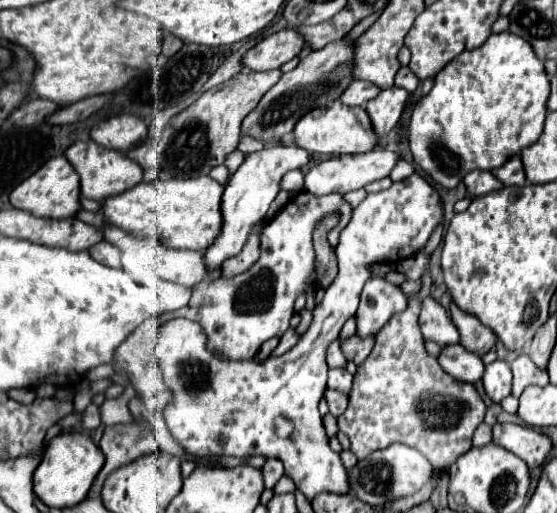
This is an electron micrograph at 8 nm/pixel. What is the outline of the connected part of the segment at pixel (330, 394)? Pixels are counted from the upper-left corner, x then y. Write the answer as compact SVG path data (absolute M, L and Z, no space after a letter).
M326 389L324 397L326 397L328 407L330 407L330 413L332 413L334 417L340 417L340 415L346 411L346 407L348 407L348 397L346 397L344 393L338 393L338 391L334 391L334 389Z

